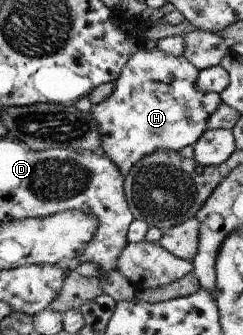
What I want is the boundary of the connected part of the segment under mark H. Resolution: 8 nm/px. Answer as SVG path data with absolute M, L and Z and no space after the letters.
M155 48L141 50L125 63L120 77L114 82L113 92L103 102L90 108L91 116L97 121L100 134L99 150L117 166L120 174L127 176L140 158L158 150L169 149L180 152L182 148L193 146L208 129L209 117L219 108L222 98L216 92L203 91L199 87L199 71L183 55L176 57Z

